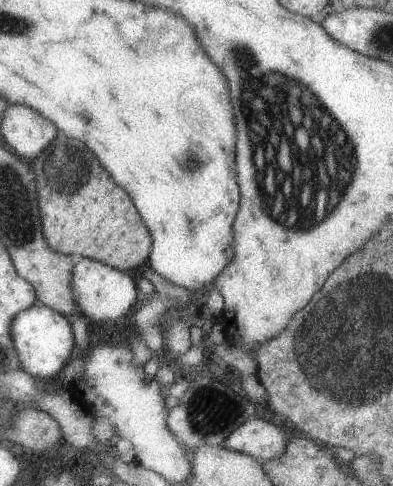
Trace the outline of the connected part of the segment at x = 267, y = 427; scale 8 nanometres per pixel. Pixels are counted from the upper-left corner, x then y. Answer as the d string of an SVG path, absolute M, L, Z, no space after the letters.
M255 415L231 430L221 446L251 455L265 463L276 460L284 453L285 445L290 443L285 438L284 431Z

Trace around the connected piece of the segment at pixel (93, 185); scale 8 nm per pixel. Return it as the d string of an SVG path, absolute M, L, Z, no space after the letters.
M61 132L55 134L55 138L59 140L53 140L51 144L47 144L47 148L43 147L33 162L43 238L55 252L87 257L132 274L139 264L147 260L151 248L152 240L145 223L139 218L129 196L111 180L111 176L101 168L95 154L91 154L87 146L81 146L81 142L77 140L65 138Z

